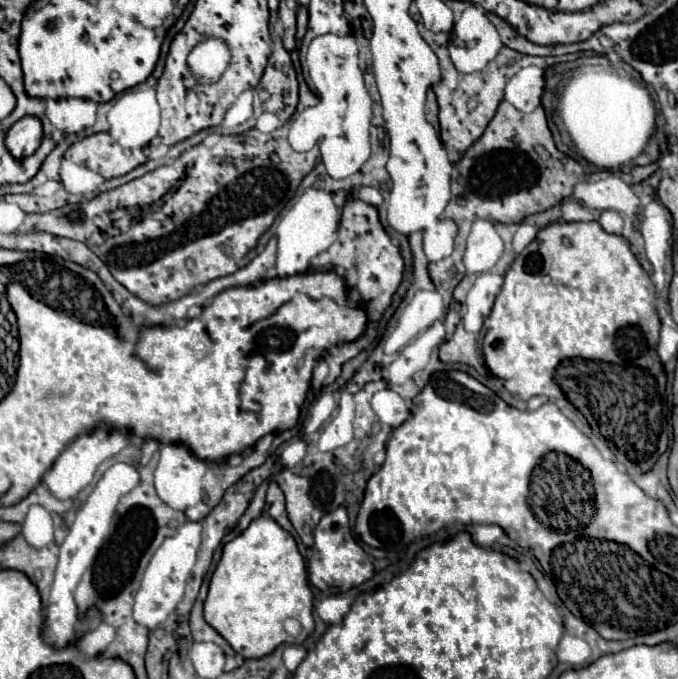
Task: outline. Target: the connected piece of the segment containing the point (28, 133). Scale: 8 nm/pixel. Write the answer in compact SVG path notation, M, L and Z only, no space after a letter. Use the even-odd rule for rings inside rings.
M23 117L19 119L5 137L7 149L13 153L13 157L23 159L29 157L37 151L37 147L41 145L41 137L43 137L43 123L39 117Z

